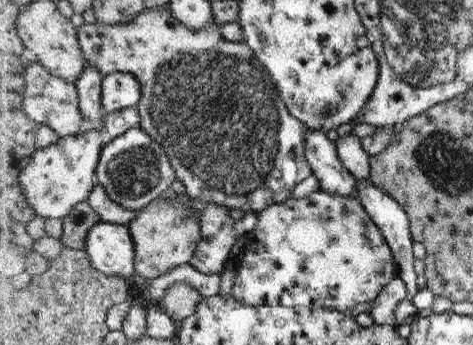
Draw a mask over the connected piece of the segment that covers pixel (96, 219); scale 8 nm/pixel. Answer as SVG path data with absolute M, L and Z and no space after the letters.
M89 202L80 203L76 209L64 218L63 242L71 248L86 250L86 240L90 231L102 222L99 213Z

